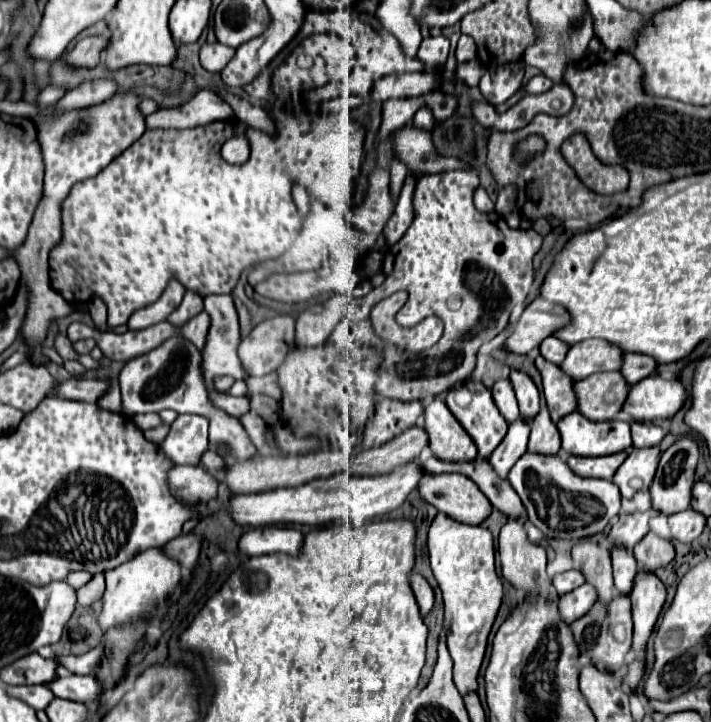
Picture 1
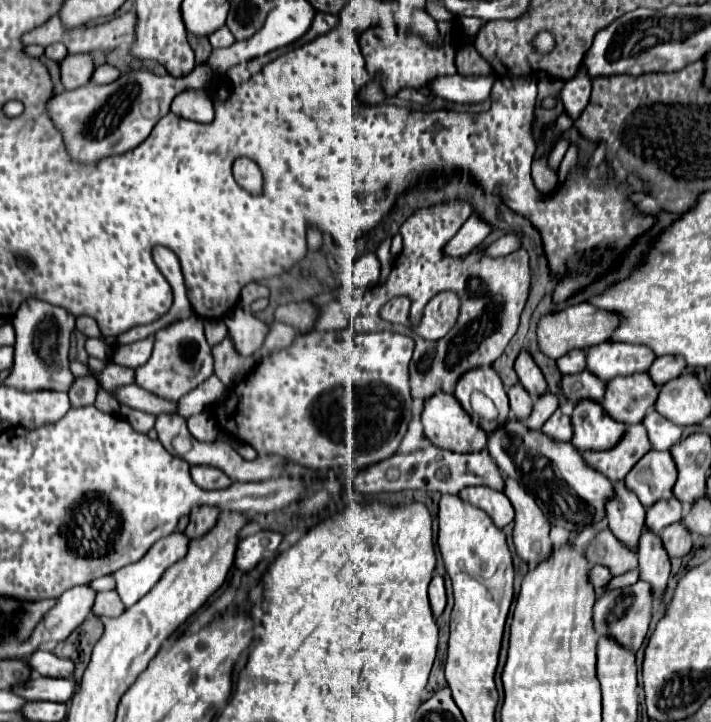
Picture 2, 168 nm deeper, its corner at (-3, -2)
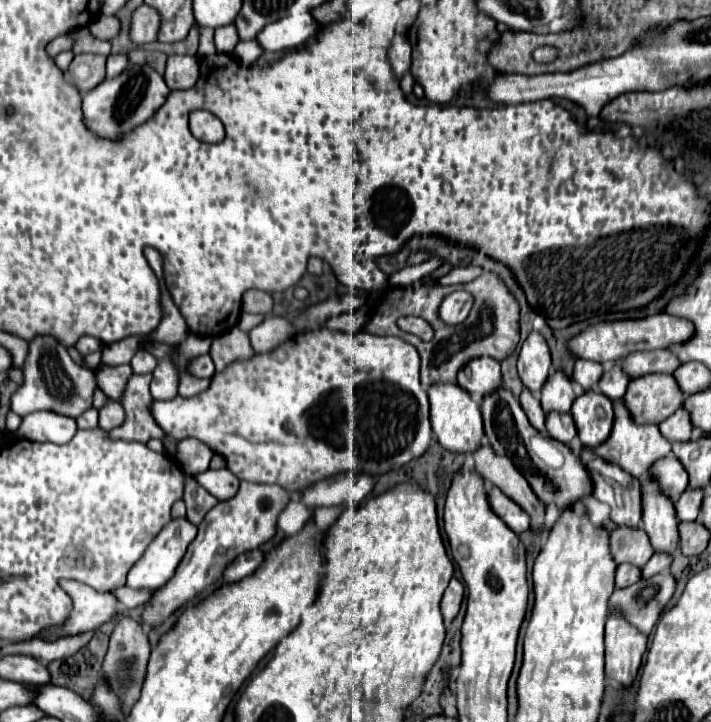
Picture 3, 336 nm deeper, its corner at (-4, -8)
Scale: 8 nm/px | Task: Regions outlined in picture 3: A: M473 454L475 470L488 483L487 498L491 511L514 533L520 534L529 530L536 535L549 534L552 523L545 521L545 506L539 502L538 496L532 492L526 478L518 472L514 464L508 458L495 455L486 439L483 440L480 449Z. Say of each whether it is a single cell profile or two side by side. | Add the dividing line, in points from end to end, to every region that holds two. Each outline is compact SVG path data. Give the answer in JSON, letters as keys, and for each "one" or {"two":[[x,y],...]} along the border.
{"A":{"two":[[488,485],[497,486],[529,516],[529,529]]}}

